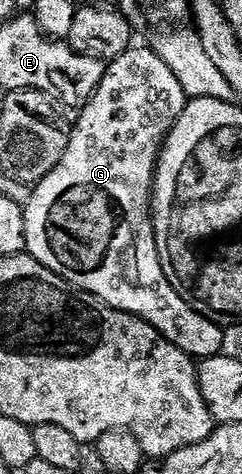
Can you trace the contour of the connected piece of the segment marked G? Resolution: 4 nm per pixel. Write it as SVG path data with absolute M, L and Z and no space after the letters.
M131 47L125 49L122 54L115 57L113 61L105 66L104 72L101 74L98 82L98 88L91 94L89 101L82 106L77 114L78 122L74 125L74 130L68 133L65 138L64 146L66 150L62 153L62 158L47 172L41 181L33 186L30 194L30 200L26 202L24 208L24 231L26 232L26 252L44 267L48 267L48 271L52 271L56 275L60 275L68 283L72 283L77 289L83 289L85 293L96 295L104 303L108 303L114 309L119 309L125 313L134 313L137 317L144 318L152 327L156 327L156 331L160 331L169 339L176 347L180 347L180 351L189 353L195 359L204 357L217 357L222 352L222 344L224 343L224 329L217 320L205 317L204 314L198 313L189 303L183 299L172 287L172 283L168 283L168 279L164 275L164 267L160 267L160 255L158 249L154 245L154 222L152 220L152 190L154 188L154 170L158 163L158 154L162 148L164 140L164 131L169 131L174 125L174 121L182 114L182 109L186 106L187 95L180 87L180 83L176 79L176 75L172 75L172 70L168 68L168 63L164 63L164 59L160 59L160 55L156 55L153 49L143 47Z

